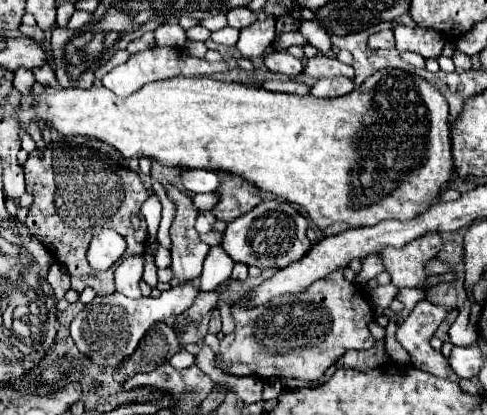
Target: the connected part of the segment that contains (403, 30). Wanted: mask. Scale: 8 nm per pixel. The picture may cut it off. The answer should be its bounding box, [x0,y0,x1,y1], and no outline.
[394,24,444,58]

